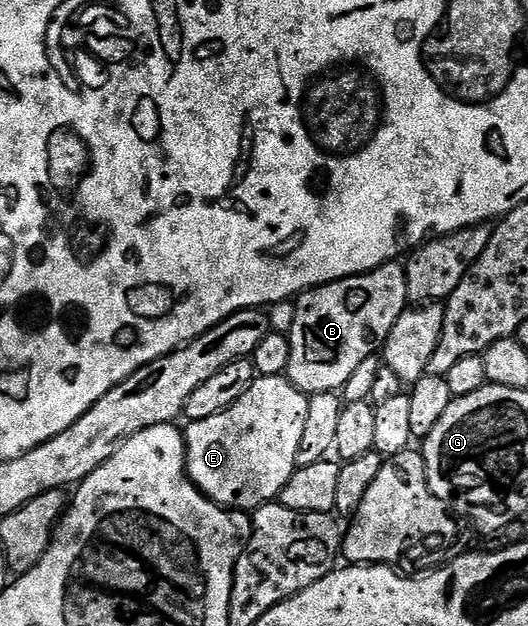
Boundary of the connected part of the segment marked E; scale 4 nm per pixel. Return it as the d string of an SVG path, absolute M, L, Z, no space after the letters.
M255 376L254 382L224 411L208 419L189 422L185 426L186 473L199 491L225 509L253 511L261 505L277 502L282 489L292 479L296 468L296 450L304 436L304 422L308 420L309 396L290 381L290 378Z

